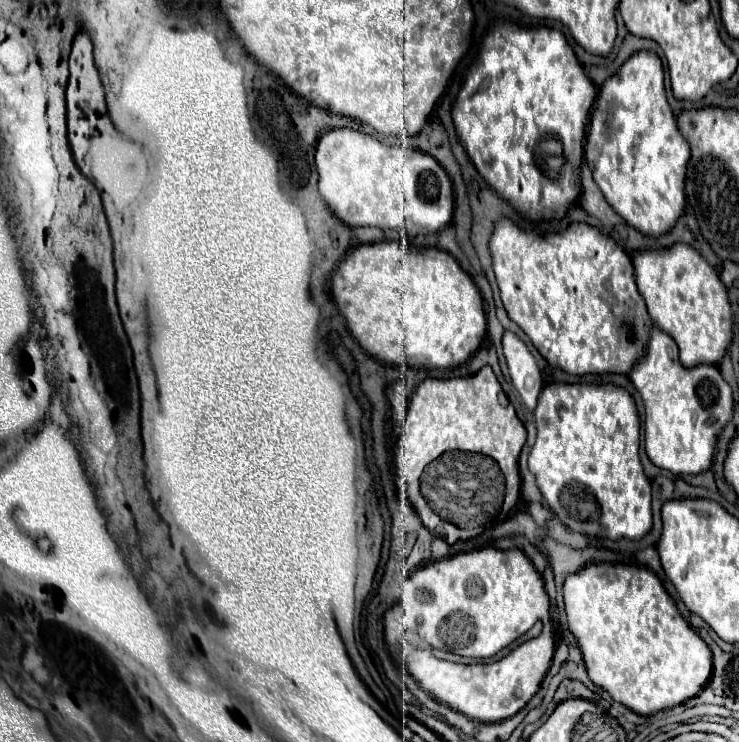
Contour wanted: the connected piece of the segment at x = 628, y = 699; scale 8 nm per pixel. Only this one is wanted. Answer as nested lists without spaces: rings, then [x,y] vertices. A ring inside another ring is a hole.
[[[588,564],[564,582],[570,632],[576,636],[588,678],[616,702],[648,716],[694,698],[712,672],[712,652],[688,626],[658,576],[644,566]]]

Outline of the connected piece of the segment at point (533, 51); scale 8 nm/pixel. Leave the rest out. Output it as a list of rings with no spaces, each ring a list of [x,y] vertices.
[[[498,22],[482,42],[478,62],[470,68],[452,108],[452,118],[476,170],[500,198],[532,222],[562,220],[582,190],[582,140],[594,100],[596,86],[584,74],[562,32],[550,28],[526,30],[510,22]]]

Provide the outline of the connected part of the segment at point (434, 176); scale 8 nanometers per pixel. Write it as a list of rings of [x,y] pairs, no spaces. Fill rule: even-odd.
[[[334,128],[316,146],[318,192],[348,226],[394,228],[408,234],[434,234],[450,224],[454,212],[452,182],[430,156],[410,146],[386,146],[376,138]]]

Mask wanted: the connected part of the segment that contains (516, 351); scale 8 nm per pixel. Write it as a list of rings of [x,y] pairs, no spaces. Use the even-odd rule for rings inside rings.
[[[506,332],[502,346],[504,346],[504,356],[506,356],[506,362],[510,368],[512,382],[516,386],[522,402],[526,404],[526,408],[532,412],[536,408],[538,394],[542,390],[542,376],[540,376],[538,364],[534,360],[534,356],[530,354],[528,346],[516,334]]]

